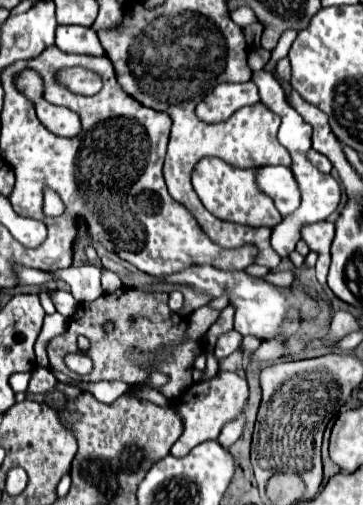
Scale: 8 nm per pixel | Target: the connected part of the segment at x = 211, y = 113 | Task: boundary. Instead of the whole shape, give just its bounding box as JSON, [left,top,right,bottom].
[198,81,258,123]

